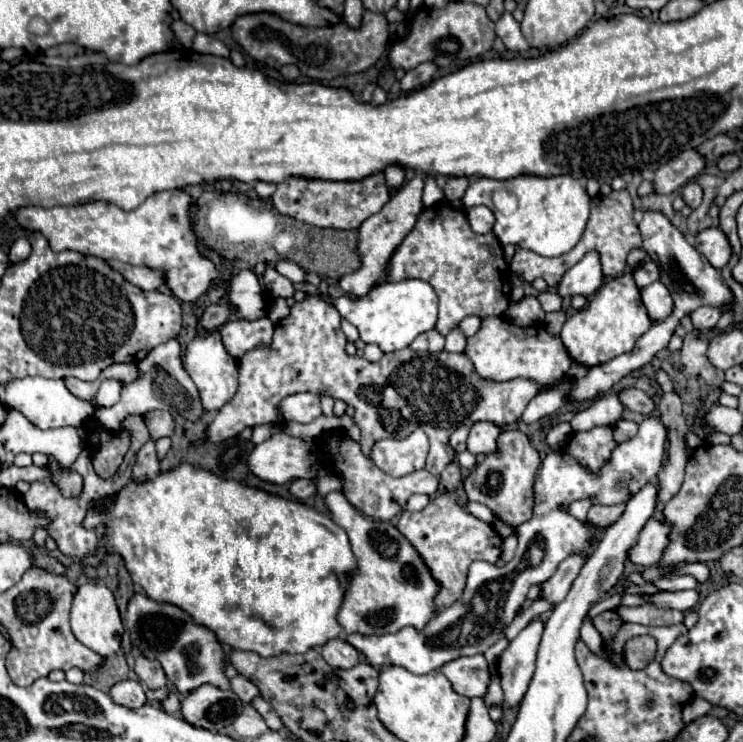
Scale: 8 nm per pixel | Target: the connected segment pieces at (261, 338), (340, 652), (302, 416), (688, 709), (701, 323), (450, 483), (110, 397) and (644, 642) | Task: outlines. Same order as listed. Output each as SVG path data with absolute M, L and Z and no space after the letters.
M268 317L258 319L256 323L238 319L238 321L224 323L220 327L220 335L228 355L240 361L248 351L271 344L270 339L273 338L274 330L275 324Z
M340 637L322 645L320 655L324 657L324 661L330 667L340 667L340 669L350 669L360 661L360 653L348 641L344 641Z
M294 393L280 401L278 405L280 417L284 423L296 421L296 423L310 423L318 415L322 415L320 399L314 393Z
M694 697L694 699L684 707L684 711L682 711L682 721L684 721L684 723L690 723L690 721L706 715L712 707L714 707L714 705L712 705L710 701L700 699L700 697Z
M698 307L690 319L692 319L692 325L700 331L708 331L708 329L714 329L714 325L718 323L722 311L720 309L714 309L714 307Z
M452 461L452 463L442 471L442 477L440 477L440 481L446 485L448 491L456 489L458 483L460 483L460 479L462 479L462 477L460 477L460 467L458 467L456 461Z
M114 379L104 381L104 383L100 385L98 395L96 395L96 403L98 403L100 407L110 407L110 405L114 405L114 403L120 399L120 387L122 387L120 381L114 381Z
M650 635L634 637L626 641L624 655L630 669L644 669L656 655L656 639L652 639Z

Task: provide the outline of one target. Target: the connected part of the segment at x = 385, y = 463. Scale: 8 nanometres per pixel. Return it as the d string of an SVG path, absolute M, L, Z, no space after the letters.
M418 428L404 439L380 439L372 445L372 461L388 475L402 477L422 469L429 452L427 435Z

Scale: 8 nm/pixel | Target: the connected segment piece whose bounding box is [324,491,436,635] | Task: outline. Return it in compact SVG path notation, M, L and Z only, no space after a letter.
M342 491L328 493L324 505L330 519L348 533L352 551L358 561L356 571L348 577L346 593L336 617L344 633L384 635L396 633L406 625L424 627L428 619L432 619L436 613L436 607L432 607L432 595L436 595L436 581L428 575L424 561L420 559L420 555L416 555L416 549L400 535L394 525L364 517L348 503Z

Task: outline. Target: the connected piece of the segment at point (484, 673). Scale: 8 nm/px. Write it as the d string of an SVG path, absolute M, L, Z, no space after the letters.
M484 655L458 657L442 665L440 671L448 677L452 689L466 697L484 697L490 683L490 671L486 667Z

